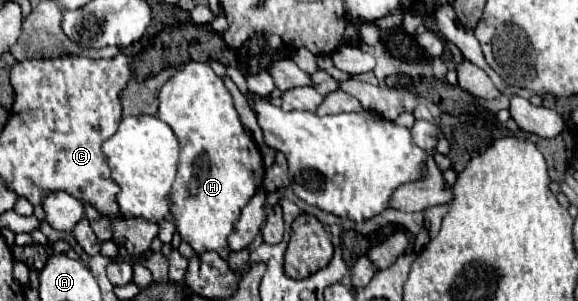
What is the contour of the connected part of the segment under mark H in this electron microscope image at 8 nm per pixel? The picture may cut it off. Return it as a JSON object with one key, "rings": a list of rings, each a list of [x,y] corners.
{"rings":[[[190,61],[160,89],[158,117],[170,125],[180,143],[178,173],[170,191],[170,213],[182,241],[196,253],[216,251],[228,259],[228,235],[242,207],[258,193],[264,163],[256,141],[238,119],[234,99],[208,63]]]}

